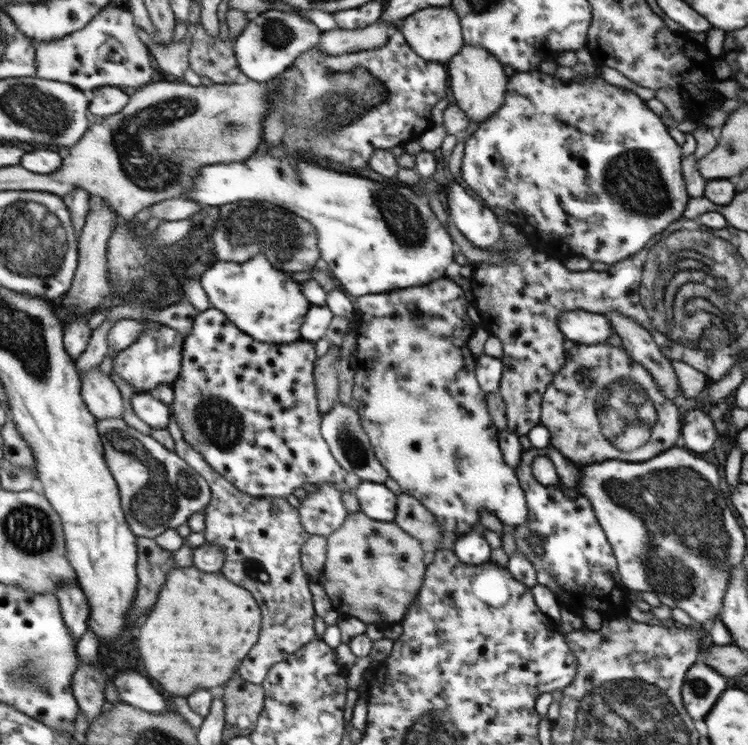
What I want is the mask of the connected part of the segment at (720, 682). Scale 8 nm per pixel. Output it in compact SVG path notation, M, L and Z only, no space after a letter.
M695 662L686 673L681 691L682 704L687 714L697 721L703 720L715 698L725 691L725 684L729 682L705 663Z

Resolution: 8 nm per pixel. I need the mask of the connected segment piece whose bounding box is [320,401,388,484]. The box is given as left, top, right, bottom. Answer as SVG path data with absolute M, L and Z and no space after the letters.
M336 401L333 408L325 414L321 413L320 417L320 435L327 443L330 453L337 459L339 466L342 466L346 472L355 474L361 481L378 484L385 482L385 478L388 476L387 471L373 454L370 440L361 428L358 414L349 403Z

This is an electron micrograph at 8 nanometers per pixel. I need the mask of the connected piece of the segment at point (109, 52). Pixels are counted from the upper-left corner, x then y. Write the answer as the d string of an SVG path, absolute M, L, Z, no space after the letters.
M107 6L102 13L97 14L83 30L71 33L69 37L60 38L55 41L41 41L37 45L36 57L38 58L37 77L57 82L71 83L79 87L79 90L95 90L101 86L115 86L117 88L142 88L153 83L153 72L151 68L152 56L147 44L139 38L141 26L135 22L135 15L130 10Z

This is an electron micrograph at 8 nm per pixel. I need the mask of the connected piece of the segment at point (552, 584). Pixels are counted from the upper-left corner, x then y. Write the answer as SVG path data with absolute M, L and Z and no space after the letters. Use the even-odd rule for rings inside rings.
M555 447L534 448L521 453L518 482L527 486L527 522L512 528L514 543L532 564L536 584L545 586L555 596L559 606L581 615L583 610L595 610L607 617L623 617L625 606L630 603L627 590L622 586L610 544L597 522L586 495L575 493L582 484L581 470ZM537 456L549 458L555 469L557 482L561 486L542 486L531 473L531 464ZM534 534L543 541L544 551L538 555L532 551L526 538Z

